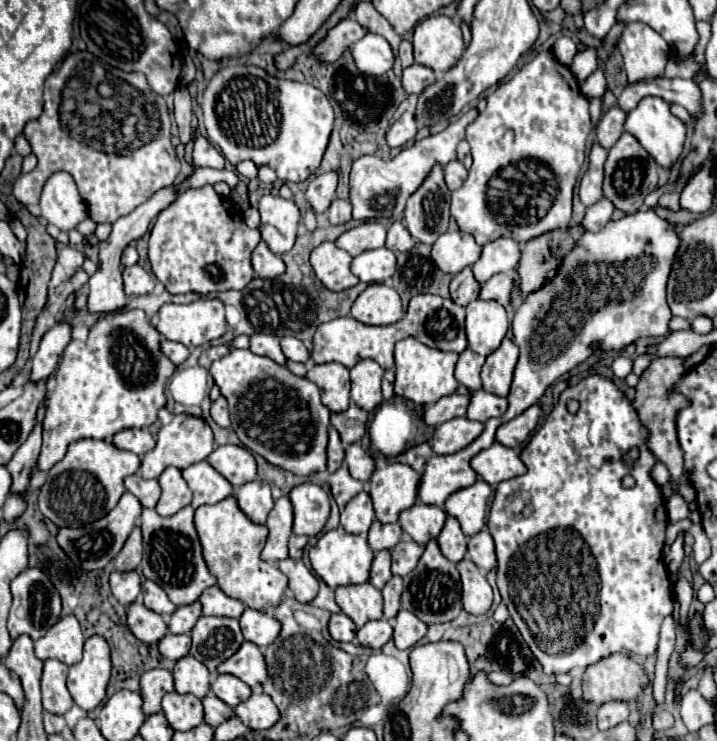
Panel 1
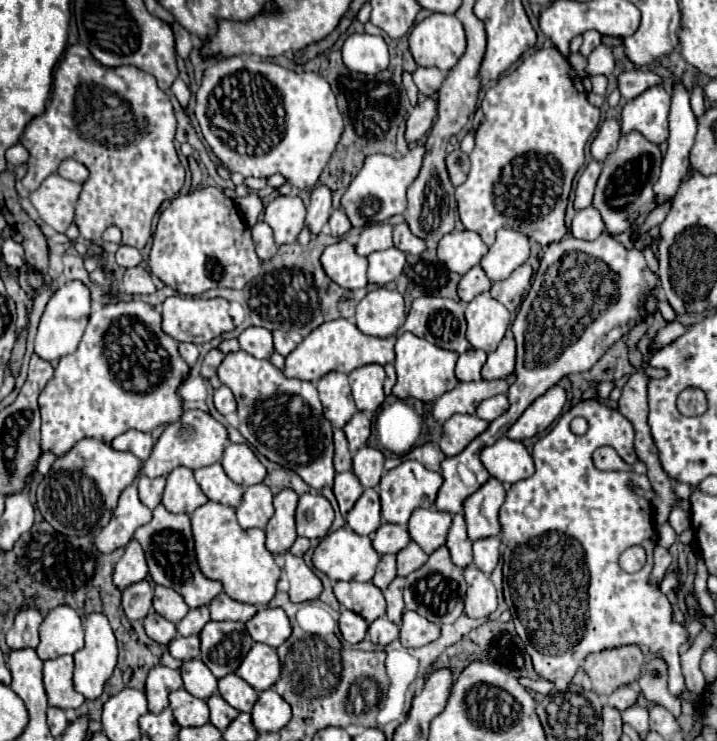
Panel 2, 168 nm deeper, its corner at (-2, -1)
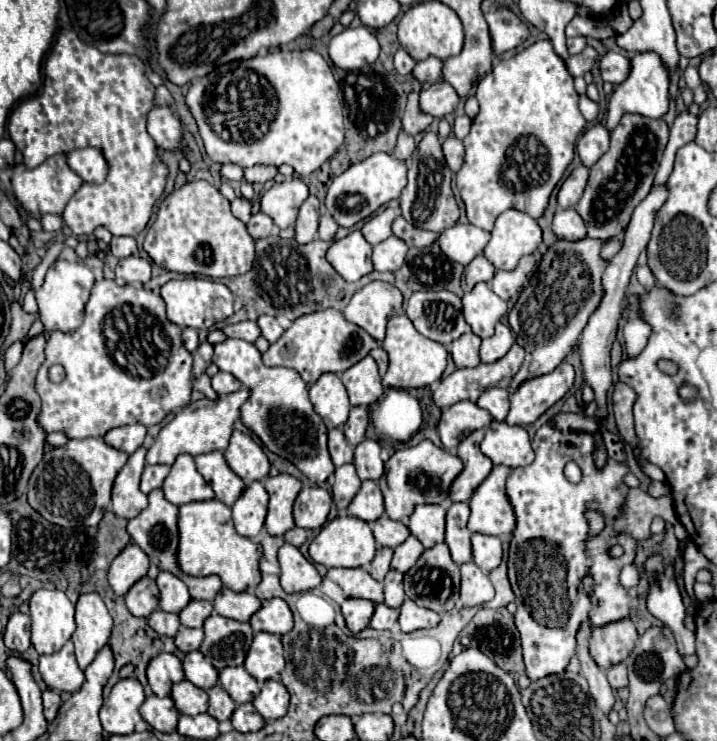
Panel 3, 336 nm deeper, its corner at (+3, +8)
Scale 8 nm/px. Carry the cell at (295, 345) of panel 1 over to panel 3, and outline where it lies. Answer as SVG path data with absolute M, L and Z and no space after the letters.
M262 315L262 317L258 317L258 327L260 327L262 335L264 335L270 343L278 341L278 339L282 337L282 333L284 333L284 329L278 325L276 317L270 317L270 315Z

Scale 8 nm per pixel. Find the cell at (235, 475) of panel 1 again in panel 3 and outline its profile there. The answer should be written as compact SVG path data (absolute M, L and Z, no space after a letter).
M242 431L232 433L230 445L224 451L224 457L226 457L226 463L230 465L230 469L244 483L260 481L270 471L270 461L266 457L266 453L262 451L262 447L250 435L246 435Z

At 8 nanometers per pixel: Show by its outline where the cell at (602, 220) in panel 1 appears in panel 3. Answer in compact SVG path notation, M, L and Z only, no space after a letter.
M574 207L556 211L554 221L552 221L552 231L556 233L556 237L568 239L568 241L576 241L576 239L586 237L584 219L578 215L578 211Z

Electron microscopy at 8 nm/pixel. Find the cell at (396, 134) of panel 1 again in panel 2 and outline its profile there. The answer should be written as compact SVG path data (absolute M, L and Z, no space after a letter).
M427 98L425 102L417 104L407 120L407 130L405 136L411 144L419 142L433 126L433 120L437 116L437 102L433 98Z

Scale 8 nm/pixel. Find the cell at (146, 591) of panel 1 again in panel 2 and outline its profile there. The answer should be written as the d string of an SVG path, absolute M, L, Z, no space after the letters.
M155 586L155 598L153 598L153 608L167 618L169 622L177 624L181 622L181 618L189 612L189 606L185 604L185 600L181 598L179 592L173 592L173 588L165 588L165 586Z

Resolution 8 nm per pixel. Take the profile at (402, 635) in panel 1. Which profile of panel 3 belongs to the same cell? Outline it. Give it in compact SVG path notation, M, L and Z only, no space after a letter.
M406 599L400 607L398 623L404 633L410 633L410 631L418 631L418 629L436 627L440 623L440 615L424 609L424 607L418 607L416 603L412 603L412 599Z

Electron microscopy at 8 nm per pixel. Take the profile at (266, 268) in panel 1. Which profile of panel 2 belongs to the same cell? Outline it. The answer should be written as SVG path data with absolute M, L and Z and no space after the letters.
M257 222L251 230L253 230L253 242L255 242L257 256L261 260L269 260L271 256L275 256L277 244L273 240L273 230L265 222Z

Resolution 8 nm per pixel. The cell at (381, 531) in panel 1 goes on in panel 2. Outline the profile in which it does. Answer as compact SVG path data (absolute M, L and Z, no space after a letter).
M383 522L371 538L373 538L373 548L379 554L397 554L411 542L411 536L405 526L389 522Z

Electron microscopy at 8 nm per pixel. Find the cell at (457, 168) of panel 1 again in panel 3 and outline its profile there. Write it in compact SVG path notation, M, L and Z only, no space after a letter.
M450 135L444 143L442 143L442 151L446 157L446 163L450 167L452 173L458 173L462 163L464 163L464 145L460 139L456 139L454 135Z

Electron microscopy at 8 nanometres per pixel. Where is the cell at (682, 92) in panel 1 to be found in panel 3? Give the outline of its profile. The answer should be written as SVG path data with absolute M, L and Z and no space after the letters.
M610 51L600 59L600 75L604 81L612 83L614 87L620 85L630 75L630 69L632 69L630 59L616 51Z

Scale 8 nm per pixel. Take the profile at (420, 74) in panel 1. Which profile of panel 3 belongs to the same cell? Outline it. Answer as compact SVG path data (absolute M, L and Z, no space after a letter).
M428 57L424 61L418 61L412 75L422 83L422 85L430 85L440 81L442 75L442 61L438 57Z

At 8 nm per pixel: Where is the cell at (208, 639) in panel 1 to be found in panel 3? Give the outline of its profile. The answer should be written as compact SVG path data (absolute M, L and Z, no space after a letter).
M212 613L204 621L204 641L200 653L218 669L238 667L244 663L252 643L252 627L236 619Z

